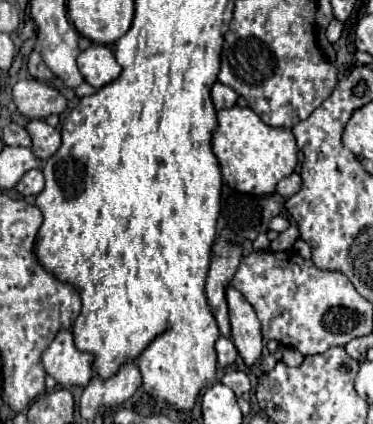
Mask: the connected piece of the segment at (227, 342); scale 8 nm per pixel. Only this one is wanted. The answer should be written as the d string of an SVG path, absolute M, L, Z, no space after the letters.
M220 337L216 341L216 357L218 357L218 365L220 367L230 367L236 361L238 351L236 351L236 345L232 343L232 339Z

